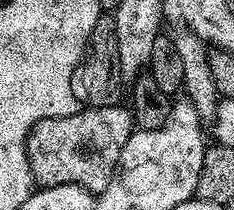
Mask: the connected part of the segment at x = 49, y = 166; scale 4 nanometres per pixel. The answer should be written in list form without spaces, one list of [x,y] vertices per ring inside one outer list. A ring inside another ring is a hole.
[[[94,104],[91,110],[80,108],[72,116],[42,118],[26,137],[26,155],[30,175],[39,187],[76,184],[91,192],[108,188],[118,169],[120,152],[135,129],[131,111],[122,104]]]

